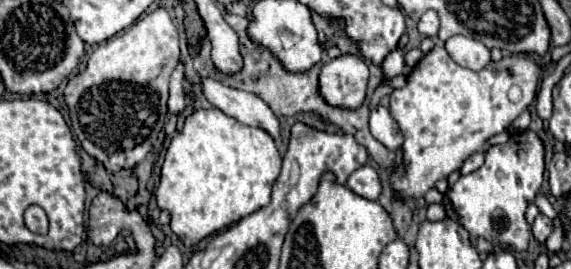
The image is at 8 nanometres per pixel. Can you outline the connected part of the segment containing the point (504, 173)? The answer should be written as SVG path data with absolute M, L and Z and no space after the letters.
M514 133L508 143L494 145L486 151L484 165L460 179L446 191L454 213L472 239L484 237L508 251L526 251L530 241L530 225L524 219L526 207L534 201L544 179L544 147L536 133Z

